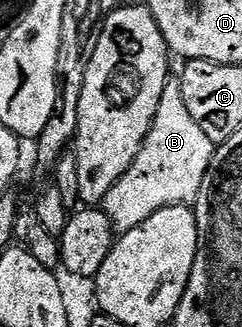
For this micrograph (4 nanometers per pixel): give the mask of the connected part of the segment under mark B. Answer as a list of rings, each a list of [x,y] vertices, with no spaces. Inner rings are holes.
[[[181,79],[167,80],[164,94],[160,98],[160,106],[156,110],[156,118],[148,130],[146,141],[142,143],[142,149],[136,154],[134,165],[122,175],[120,182],[116,182],[116,186],[112,186],[112,190],[108,190],[108,194],[100,205],[102,211],[108,214],[115,229],[123,233],[140,226],[140,222],[152,218],[152,214],[168,206],[193,205],[200,194],[200,186],[208,174],[208,166],[214,157],[215,147],[216,145],[208,138],[208,134],[204,134],[204,130],[196,126],[196,118],[192,118],[188,106],[184,103]]]

